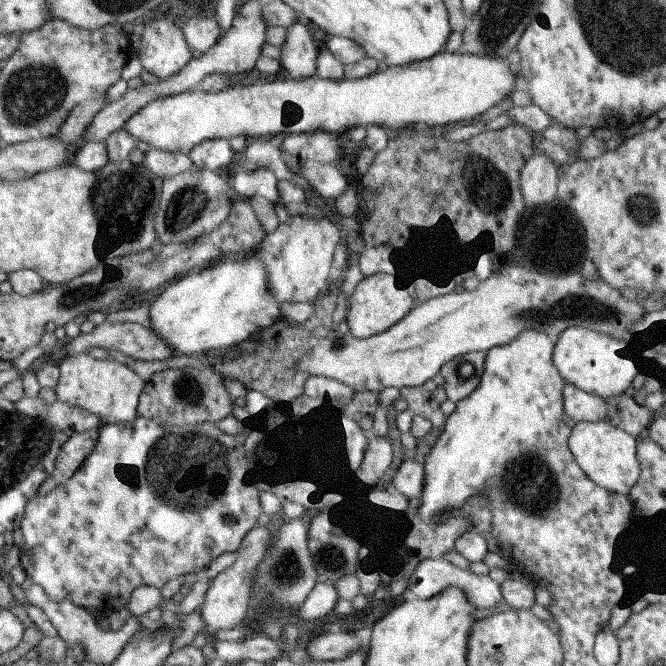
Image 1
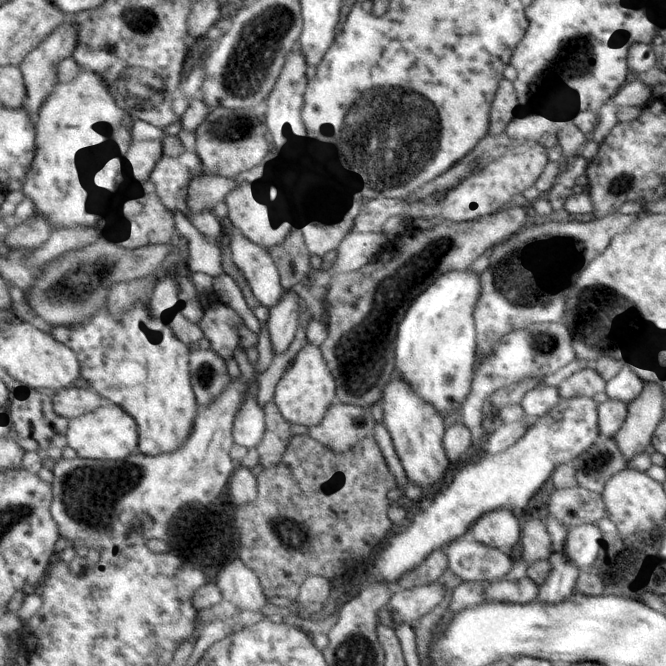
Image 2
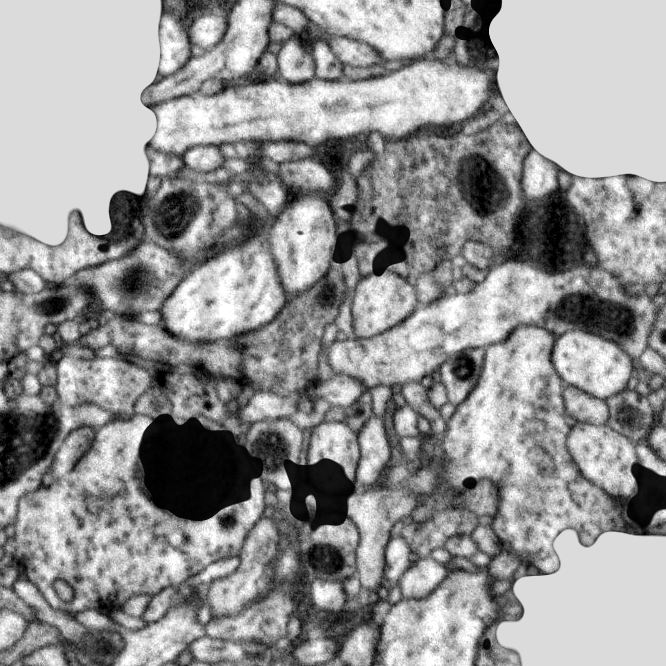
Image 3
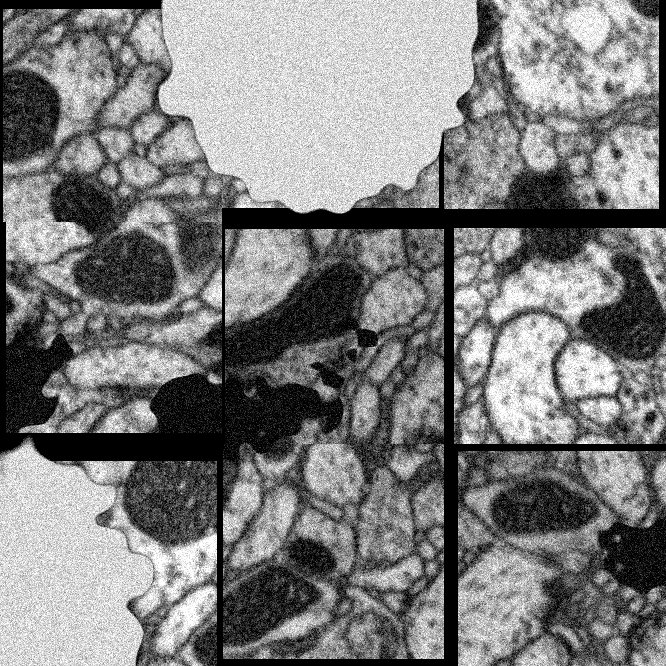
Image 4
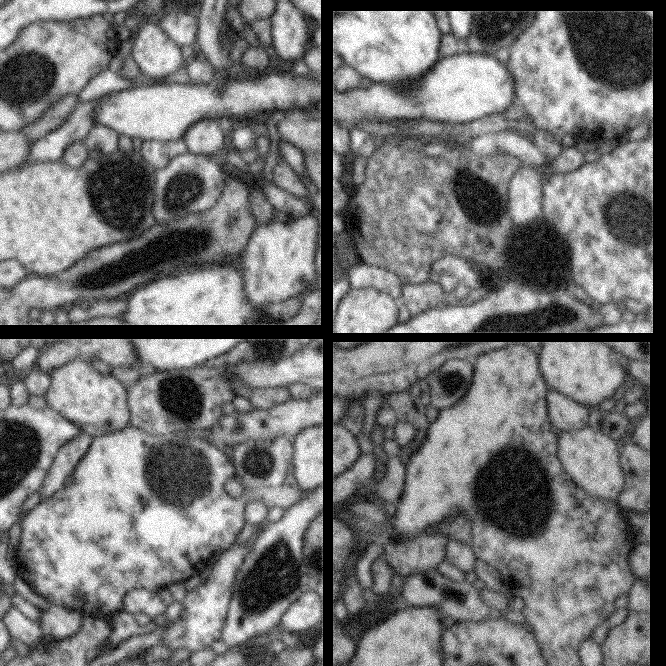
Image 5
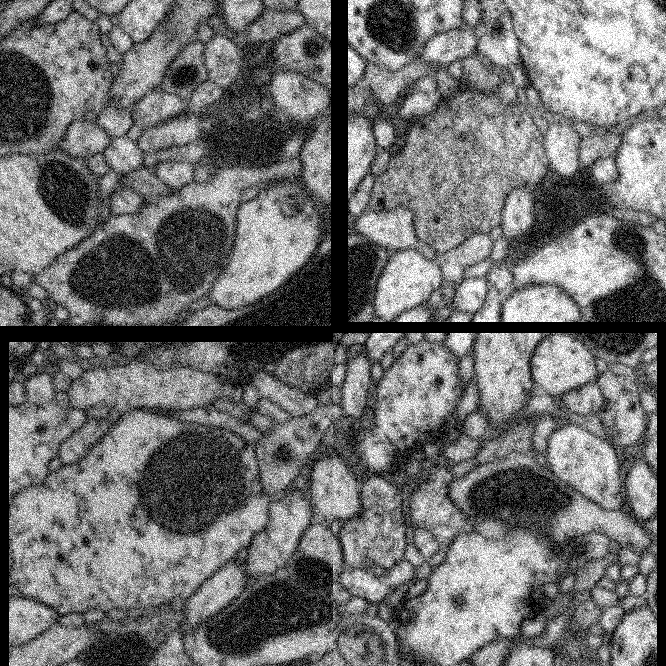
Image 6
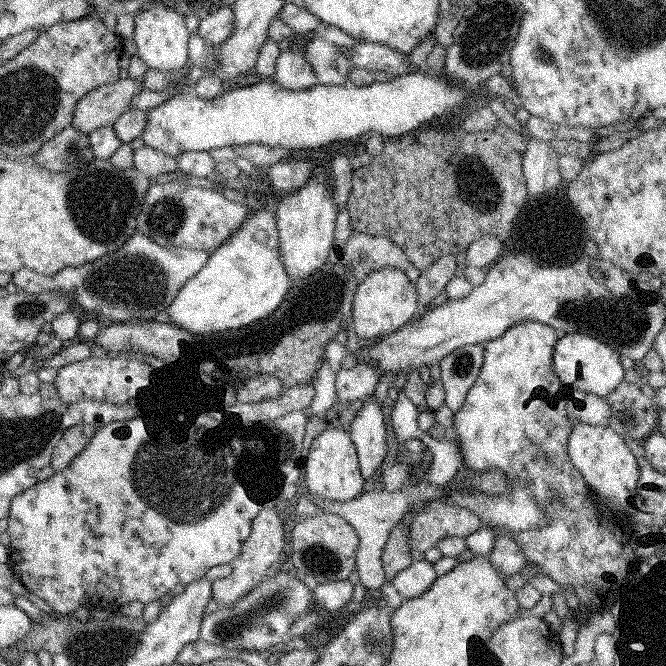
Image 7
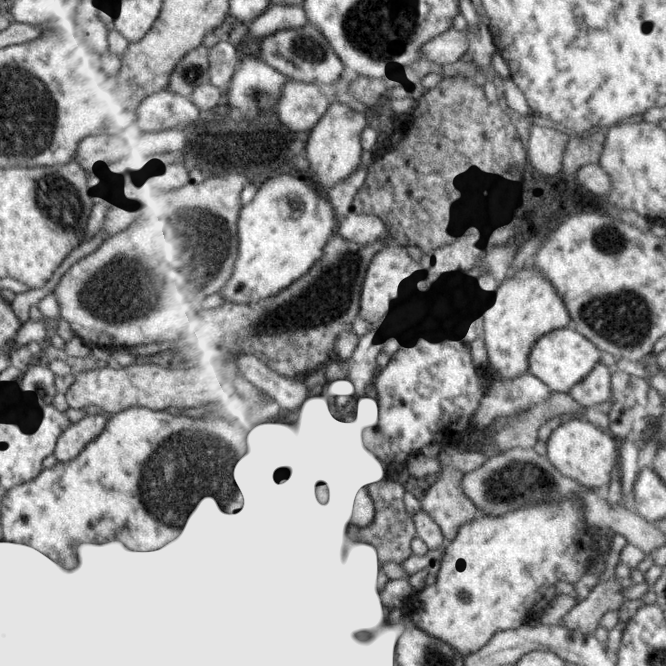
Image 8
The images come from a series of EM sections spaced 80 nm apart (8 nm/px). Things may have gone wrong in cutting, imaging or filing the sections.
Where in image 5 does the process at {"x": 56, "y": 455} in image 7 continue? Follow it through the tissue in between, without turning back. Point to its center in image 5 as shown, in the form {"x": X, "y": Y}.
{"x": 67, "y": 458}

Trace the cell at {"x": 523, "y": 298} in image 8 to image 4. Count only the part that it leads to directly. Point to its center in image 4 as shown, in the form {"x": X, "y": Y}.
{"x": 522, "y": 398}

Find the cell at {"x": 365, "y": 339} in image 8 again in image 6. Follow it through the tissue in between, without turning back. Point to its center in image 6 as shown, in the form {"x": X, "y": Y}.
{"x": 356, "y": 387}

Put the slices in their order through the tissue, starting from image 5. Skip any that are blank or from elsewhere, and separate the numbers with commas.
5, 1, 3, 7, 2, 4, 6, 8

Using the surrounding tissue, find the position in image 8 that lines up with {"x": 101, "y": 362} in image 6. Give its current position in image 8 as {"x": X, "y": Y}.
{"x": 97, "y": 361}

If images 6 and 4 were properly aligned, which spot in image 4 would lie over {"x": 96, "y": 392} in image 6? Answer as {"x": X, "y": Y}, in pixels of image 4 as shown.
{"x": 93, "y": 373}

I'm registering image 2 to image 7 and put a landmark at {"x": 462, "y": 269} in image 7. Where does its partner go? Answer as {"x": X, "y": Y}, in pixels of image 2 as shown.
{"x": 255, "y": 454}

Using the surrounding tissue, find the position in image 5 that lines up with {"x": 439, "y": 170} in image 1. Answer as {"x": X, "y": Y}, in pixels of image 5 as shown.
{"x": 425, "y": 181}

